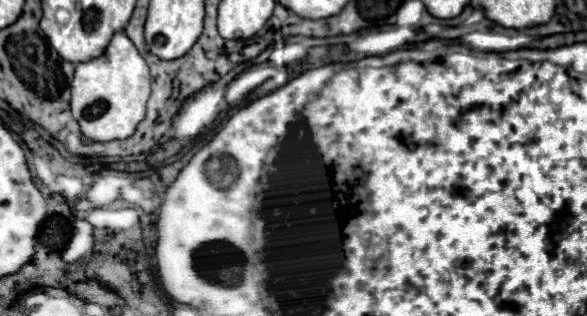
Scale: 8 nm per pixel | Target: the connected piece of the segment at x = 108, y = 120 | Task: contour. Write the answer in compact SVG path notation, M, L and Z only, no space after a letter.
M116 32L112 36L112 42L104 50L104 54L88 60L88 62L78 62L74 80L72 80L72 116L82 128L82 134L90 140L96 142L110 142L110 140L126 140L128 136L134 134L136 126L146 114L146 102L150 96L150 72L144 62L144 58L138 54L136 46L124 32Z

